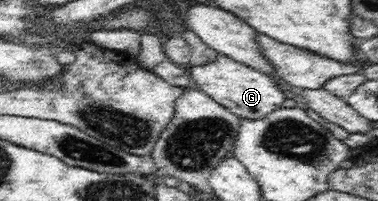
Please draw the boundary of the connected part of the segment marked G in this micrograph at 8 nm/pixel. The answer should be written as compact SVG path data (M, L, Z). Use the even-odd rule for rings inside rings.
M217 52L212 63L196 64L188 67L188 74L200 91L209 95L214 101L229 109L242 119L264 119L272 111L280 109L286 101L286 94L280 90L276 80L248 64L230 59L227 55Z

